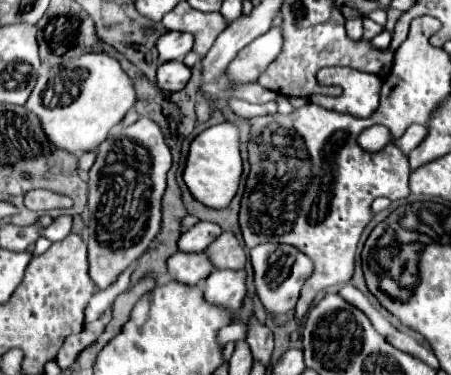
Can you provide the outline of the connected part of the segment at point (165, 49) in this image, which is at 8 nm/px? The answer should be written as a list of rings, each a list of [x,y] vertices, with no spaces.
[[[167,31],[165,35],[161,35],[157,41],[161,63],[173,59],[183,61],[185,55],[193,49],[193,41],[195,39],[191,33],[181,33],[181,31]]]

